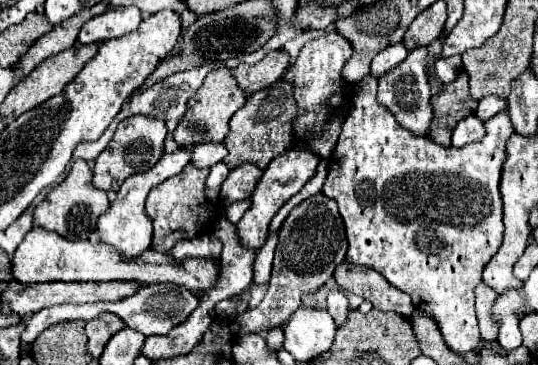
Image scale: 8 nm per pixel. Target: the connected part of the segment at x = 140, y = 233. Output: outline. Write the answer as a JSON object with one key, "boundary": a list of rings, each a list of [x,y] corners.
{"boundary":[[[179,148],[173,154],[165,154],[157,162],[157,166],[153,166],[153,170],[147,170],[145,174],[133,174],[133,178],[127,178],[121,184],[121,188],[117,192],[117,198],[111,202],[109,210],[105,214],[101,214],[101,218],[99,218],[97,230],[101,234],[101,240],[111,244],[115,250],[119,250],[121,254],[131,256],[131,258],[145,252],[145,250],[149,250],[151,236],[153,236],[153,226],[151,226],[149,218],[145,216],[147,194],[155,184],[179,174],[185,168],[185,164],[191,160],[191,156],[193,156],[193,148]]]}

